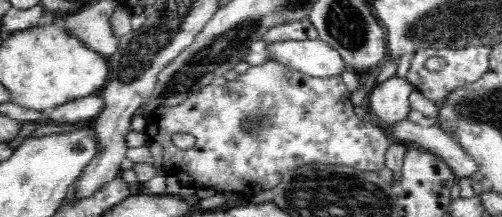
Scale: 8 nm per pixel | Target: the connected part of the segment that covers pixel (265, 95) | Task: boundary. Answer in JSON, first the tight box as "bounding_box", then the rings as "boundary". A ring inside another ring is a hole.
{"bounding_box":[146,57,390,197],"boundary":[[[276,57],[268,59],[264,65],[250,67],[244,75],[228,81],[224,87],[216,87],[214,83],[204,87],[178,107],[160,107],[160,111],[154,111],[152,117],[148,117],[146,135],[164,147],[164,171],[168,177],[178,177],[182,187],[216,189],[220,193],[228,191],[248,197],[274,189],[280,183],[280,175],[286,175],[288,171],[294,173],[296,169],[310,167],[314,163],[380,173],[380,169],[386,169],[386,155],[390,149],[388,133],[384,131],[386,129],[382,125],[374,125],[374,121],[364,123],[354,113],[350,91],[342,77],[312,77],[288,67]],[[178,133],[196,137],[196,145],[186,151],[178,149],[172,143],[172,135]]]}

